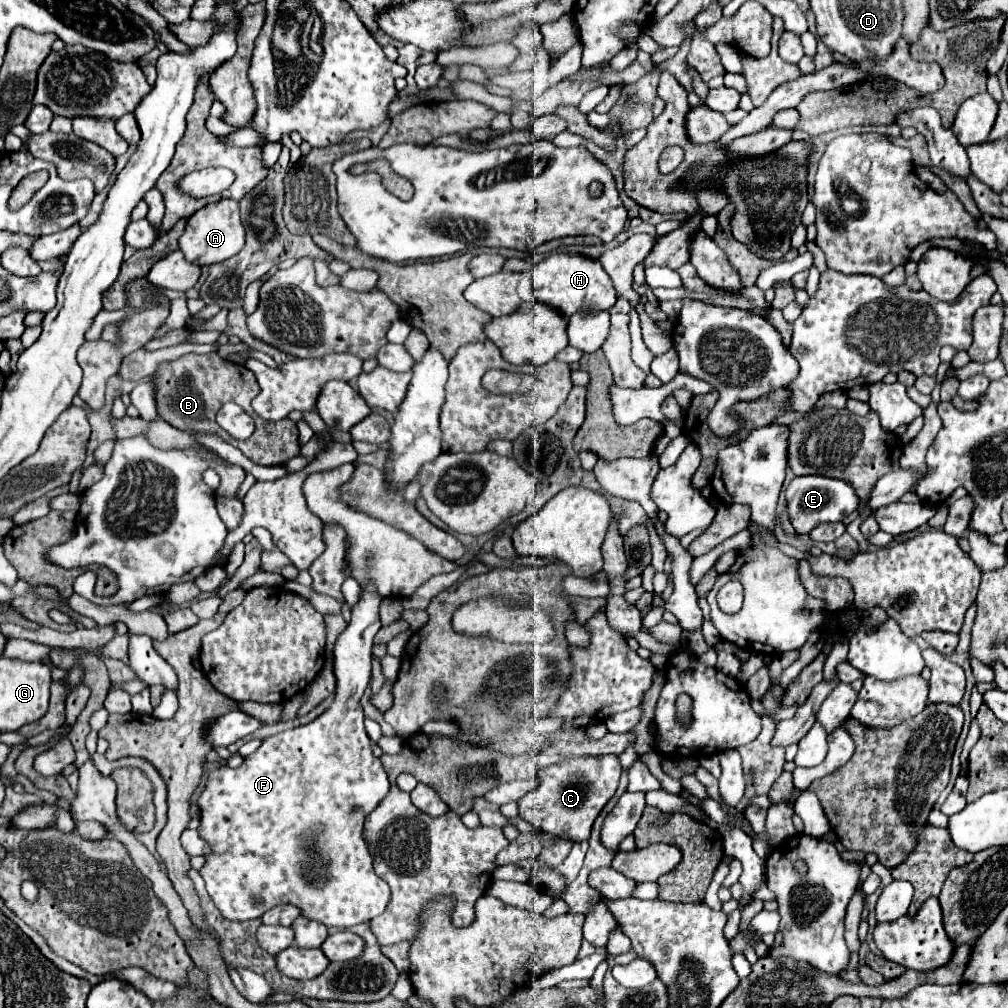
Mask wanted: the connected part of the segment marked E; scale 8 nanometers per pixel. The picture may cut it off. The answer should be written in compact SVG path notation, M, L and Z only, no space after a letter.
M800 476L790 482L786 488L786 502L788 502L788 514L790 522L796 532L808 534L812 528L816 528L822 522L838 522L844 520L850 512L858 510L860 500L856 498L850 484L834 478L824 476Z

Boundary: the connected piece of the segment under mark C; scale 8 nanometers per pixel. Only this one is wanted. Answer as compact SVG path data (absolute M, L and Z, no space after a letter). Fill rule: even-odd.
M614 754L574 758L564 760L562 764L548 766L538 772L540 786L536 790L530 790L518 800L520 816L534 828L564 836L572 842L588 840L596 816L618 788L618 778L620 778L620 760Z

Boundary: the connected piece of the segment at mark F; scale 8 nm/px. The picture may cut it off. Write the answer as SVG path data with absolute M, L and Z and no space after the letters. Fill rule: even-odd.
M368 582L366 586L360 588L360 602L356 602L356 606L352 608L352 618L346 626L346 630L340 634L336 648L334 648L334 672L336 672L336 680L338 680L338 688L336 688L336 698L332 702L332 706L318 716L314 722L306 724L306 726L298 726L286 732L280 732L276 736L270 736L262 742L262 746L244 760L244 764L236 770L232 768L218 768L214 770L208 780L206 786L198 798L198 806L200 806L200 816L202 816L202 824L200 824L200 834L202 838L212 846L212 854L206 856L206 864L200 870L202 878L206 880L206 890L210 894L210 898L214 900L216 908L220 910L220 914L228 920L250 920L250 918L260 918L266 910L278 906L278 904L294 904L302 910L302 916L318 920L322 924L326 924L328 928L350 928L354 924L360 922L368 922L370 918L376 918L378 914L384 912L386 904L390 902L390 890L388 884L378 878L374 874L374 866L372 866L372 856L368 852L368 846L362 838L362 824L366 820L366 816L382 802L382 798L388 794L390 790L390 782L386 778L386 772L380 764L380 758L376 758L372 754L372 742L364 730L364 714L360 708L360 698L370 682L370 662L372 662L372 640L376 636L376 632L380 630L380 618L378 618L378 608L382 602L382 596L378 594L378 590L374 588L372 582Z

